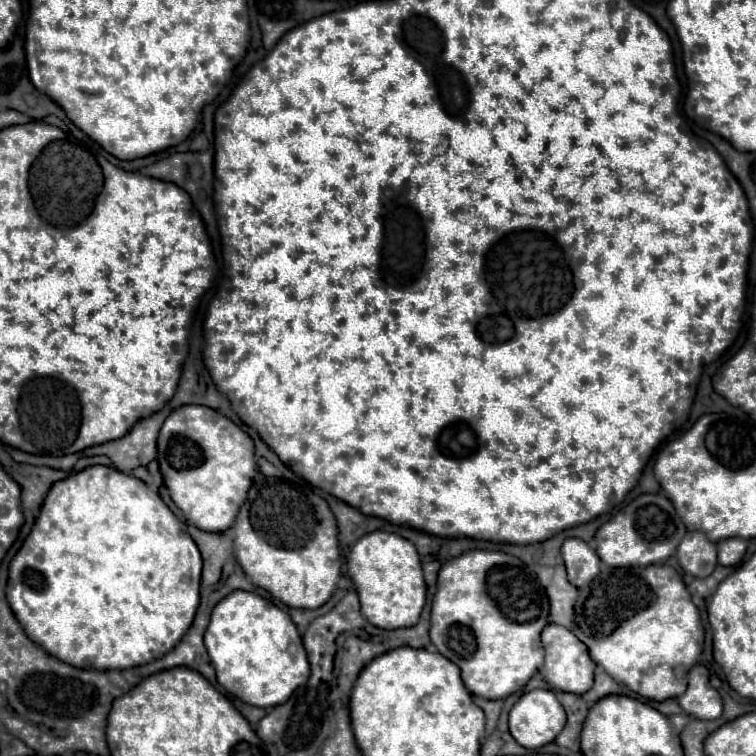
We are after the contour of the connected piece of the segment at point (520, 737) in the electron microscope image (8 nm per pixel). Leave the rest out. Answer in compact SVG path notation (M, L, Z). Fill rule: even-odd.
M533 689L513 705L509 713L509 731L515 741L527 749L539 749L565 727L565 709L547 689Z

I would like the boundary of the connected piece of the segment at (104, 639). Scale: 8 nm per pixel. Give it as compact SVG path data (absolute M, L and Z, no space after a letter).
M93 465L79 473L69 475L63 481L57 481L51 491L45 497L45 503L41 507L41 515L35 521L29 537L25 539L23 547L15 555L15 559L9 565L9 585L7 585L7 601L17 617L17 621L23 625L27 637L41 645L49 655L57 657L59 661L65 661L79 669L97 669L97 671L109 671L109 669L129 669L145 665L153 659L163 657L167 651L171 651L179 639L185 635L189 625L193 623L197 605L199 605L199 581L201 579L201 553L195 547L195 541L189 537L189 533L183 529L181 521L173 515L173 511L163 503L159 493L151 491L141 479L133 475L125 475L117 471L115 467L107 465Z

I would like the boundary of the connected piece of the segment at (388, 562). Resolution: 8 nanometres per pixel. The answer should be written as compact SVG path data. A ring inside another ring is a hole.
M387 531L367 533L351 547L347 557L347 571L357 589L361 613L371 625L381 629L417 625L425 605L427 587L423 581L417 549L411 541Z

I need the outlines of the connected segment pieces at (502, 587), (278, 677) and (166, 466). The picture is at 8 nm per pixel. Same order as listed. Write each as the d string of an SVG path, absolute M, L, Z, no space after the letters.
M473 549L447 561L437 577L437 593L431 605L431 641L441 655L459 665L465 687L485 699L505 699L521 693L527 681L543 665L541 629L547 625L549 599L533 581L521 559L501 553Z
M233 591L215 605L205 631L205 647L219 683L255 707L283 705L309 679L309 661L295 623L281 607L255 593Z
M183 405L165 419L159 431L157 451L163 481L185 519L203 531L229 529L257 473L253 439L211 407Z

